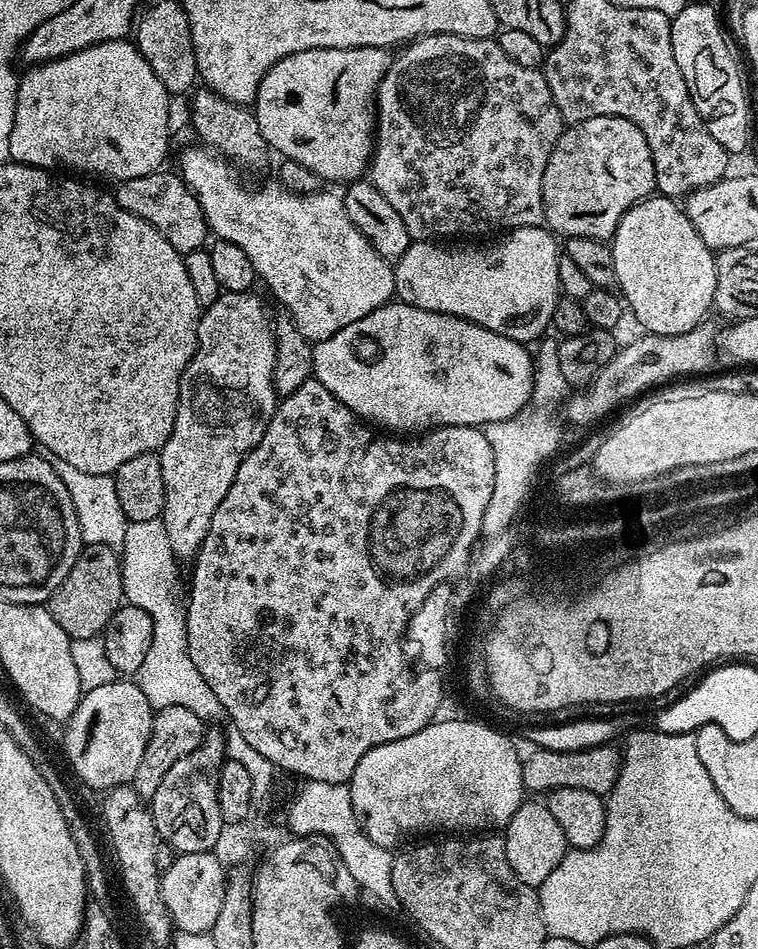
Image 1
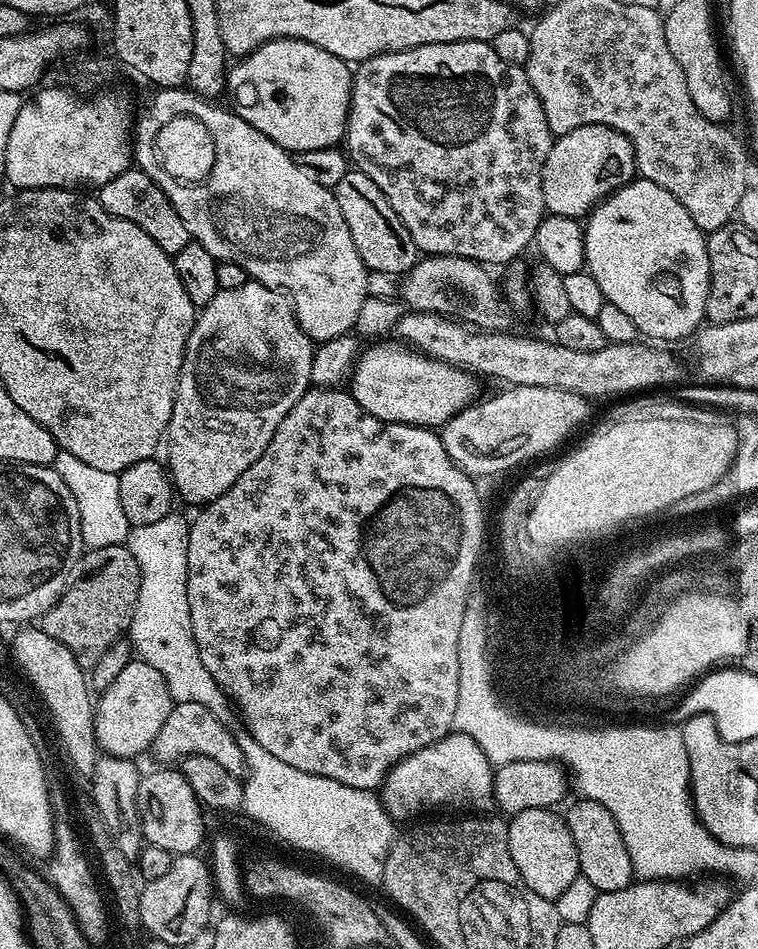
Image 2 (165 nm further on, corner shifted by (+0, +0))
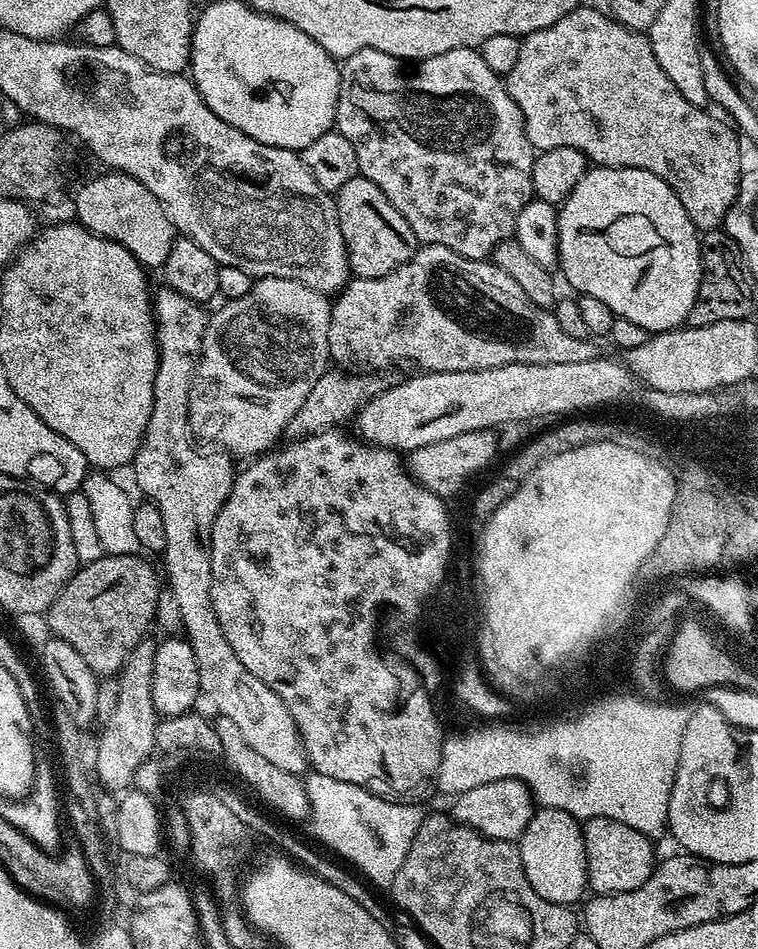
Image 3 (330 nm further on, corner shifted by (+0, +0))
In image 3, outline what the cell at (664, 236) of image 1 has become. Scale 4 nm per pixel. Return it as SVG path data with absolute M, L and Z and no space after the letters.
M599 166L589 167L584 177L574 186L574 190L564 199L558 208L558 254L560 262L559 271L564 271L568 284L573 288L573 293L580 296L593 296L601 302L606 302L615 316L626 318L630 322L638 322L649 334L668 332L671 328L681 327L687 321L690 310L696 301L698 286L700 285L700 274L702 265L700 263L700 246L702 243L701 233L690 222L690 214L686 214L686 206L678 202L678 194L658 178L658 174L650 174L650 170L638 170L637 168L601 168Z

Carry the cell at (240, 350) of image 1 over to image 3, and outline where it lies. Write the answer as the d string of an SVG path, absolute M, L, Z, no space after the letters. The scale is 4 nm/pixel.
M273 276L257 279L253 283L250 294L245 294L243 298L234 298L221 303L221 305L221 308L216 313L211 313L208 316L208 325L204 328L200 362L196 366L196 375L192 378L188 421L192 427L193 437L199 438L201 441L203 441L202 439L209 440L212 443L209 445L219 446L233 457L248 456L247 458L255 458L277 447L278 441L276 439L281 439L284 436L284 431L290 422L290 418L294 418L294 414L298 414L298 406L302 406L302 402L305 401L307 394L313 389L318 378L322 378L324 372L329 371L328 331L330 330L332 306L329 297L325 293L314 290L297 280L274 278Z

